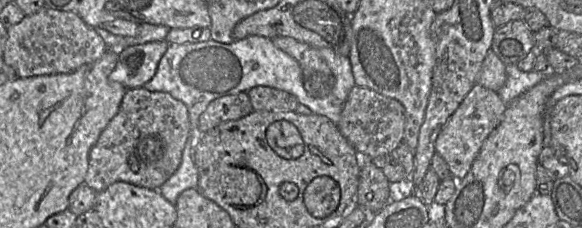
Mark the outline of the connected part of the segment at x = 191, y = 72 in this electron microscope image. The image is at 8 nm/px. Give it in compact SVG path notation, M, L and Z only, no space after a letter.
M252 35L231 43L221 43L212 39L195 43L169 43L155 75L143 87L149 91L167 92L182 101L188 108L191 132L178 169L158 189L164 198L175 205L181 192L198 187L199 175L193 160L193 145L199 131L198 121L210 102L219 97L248 92L256 86L273 87L291 93L313 113L326 116L337 124L347 96L355 85L350 59L349 56L340 55L329 48L318 48L317 51L335 77L331 92L324 97L315 97L307 93L302 69L297 60L276 47L270 38Z

